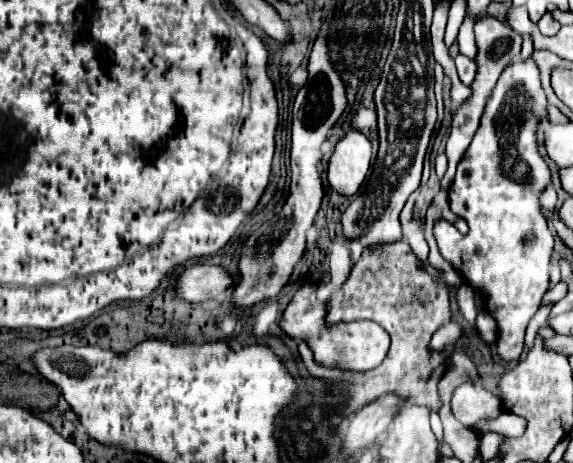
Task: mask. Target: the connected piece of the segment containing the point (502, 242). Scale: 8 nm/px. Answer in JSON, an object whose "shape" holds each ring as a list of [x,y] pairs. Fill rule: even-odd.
{"shape":[[[532,59],[514,61],[508,65],[486,105],[486,111],[480,119],[480,127],[464,153],[464,161],[460,161],[456,169],[456,177],[450,185],[450,209],[468,223],[468,235],[460,235],[456,227],[448,221],[434,223],[434,237],[442,257],[458,271],[474,291],[482,295],[484,311],[498,325],[496,353],[504,361],[518,361],[524,349],[524,335],[530,319],[538,311],[544,293],[548,291],[548,271],[550,271],[550,255],[554,247],[554,237],[548,229],[546,217],[540,213],[538,193],[550,185],[550,171],[546,161],[540,157],[536,149],[536,125],[544,119],[546,95],[540,87],[540,73]]]}

